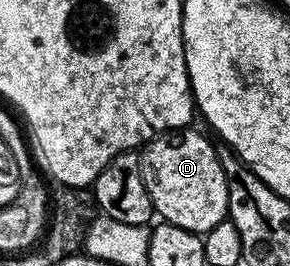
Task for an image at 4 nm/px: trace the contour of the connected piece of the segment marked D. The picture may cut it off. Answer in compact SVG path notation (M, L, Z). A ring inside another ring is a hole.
M187 127L157 134L141 150L140 171L144 175L144 187L148 187L155 214L165 224L205 235L227 220L230 212L228 179L219 150L214 150L215 142L211 141L197 133L194 127Z

